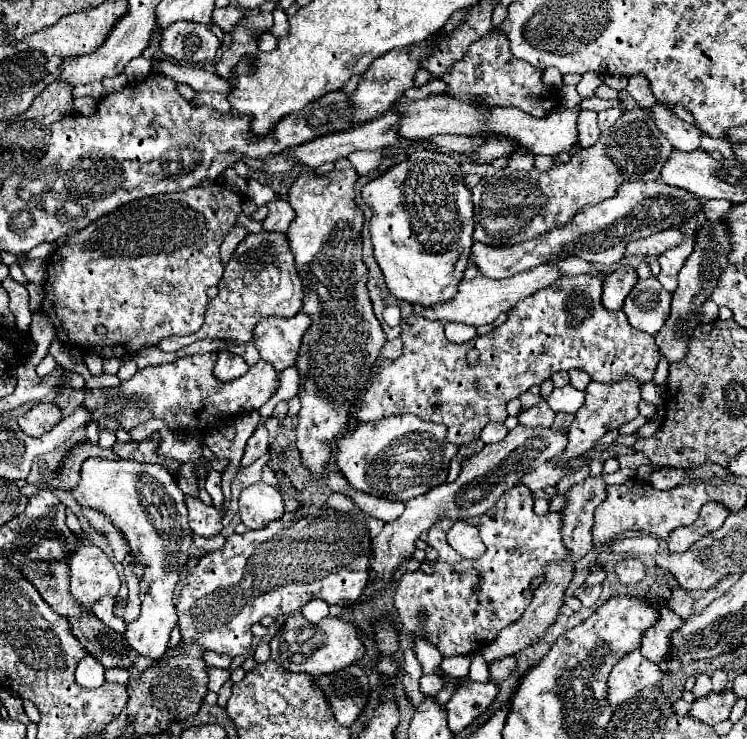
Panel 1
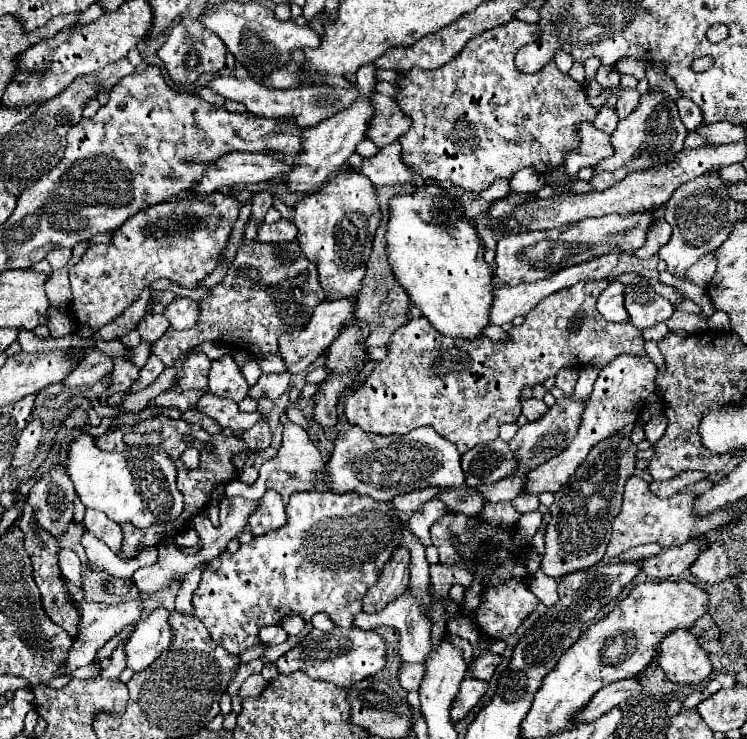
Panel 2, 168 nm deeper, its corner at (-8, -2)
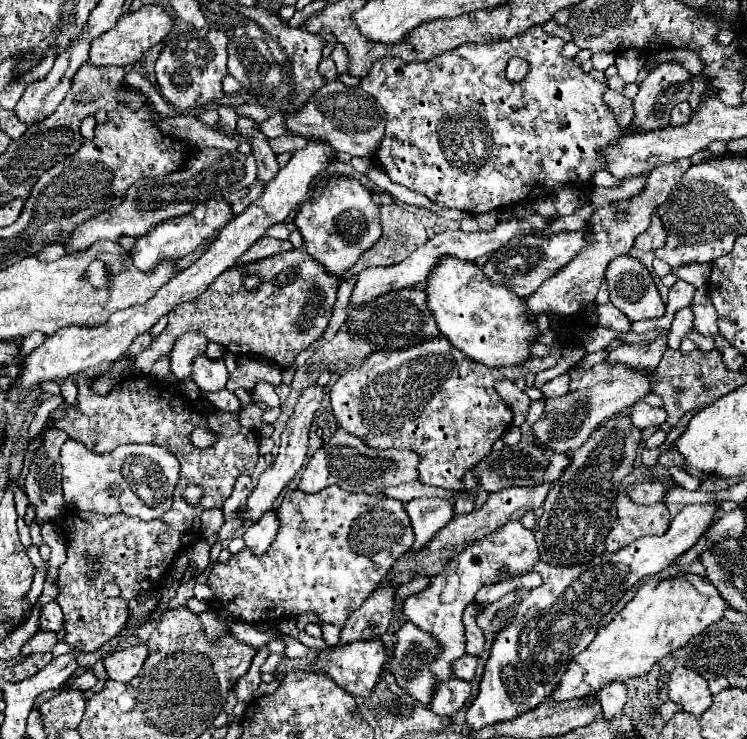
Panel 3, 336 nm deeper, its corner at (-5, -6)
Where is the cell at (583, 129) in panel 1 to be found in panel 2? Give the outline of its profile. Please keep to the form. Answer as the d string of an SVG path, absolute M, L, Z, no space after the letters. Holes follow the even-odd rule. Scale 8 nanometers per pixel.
M602 108L594 120L594 126L598 130L602 130L604 134L612 134L614 128L618 126L618 114L616 114L616 108Z

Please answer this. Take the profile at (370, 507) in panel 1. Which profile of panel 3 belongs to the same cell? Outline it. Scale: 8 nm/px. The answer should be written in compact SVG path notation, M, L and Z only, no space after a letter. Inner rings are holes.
M259 382L259 384L255 386L255 390L251 392L251 400L253 400L253 402L263 402L263 404L267 404L269 408L281 406L275 388L273 388L271 384L267 384L267 382Z

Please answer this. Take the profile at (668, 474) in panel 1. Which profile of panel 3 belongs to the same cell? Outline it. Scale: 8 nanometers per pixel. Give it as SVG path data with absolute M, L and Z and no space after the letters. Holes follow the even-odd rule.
M637 482L631 484L627 488L627 494L631 496L631 500L639 502L639 504L655 504L655 502L663 502L667 496L667 488L659 482Z

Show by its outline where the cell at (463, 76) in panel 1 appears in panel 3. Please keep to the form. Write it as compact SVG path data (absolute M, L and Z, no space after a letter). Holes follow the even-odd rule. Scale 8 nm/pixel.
M531 26L531 30L525 30L523 34L517 34L515 38L509 38L509 40L503 40L503 42L491 42L491 44L459 46L459 50L451 50L449 54L441 54L439 58L433 58L431 62L417 64L417 62L403 62L401 58L381 58L379 62L373 64L371 72L361 80L361 88L365 92L369 92L387 112L385 138L383 138L379 150L377 150L375 158L379 160L379 164L383 166L383 170L387 172L387 176L395 184L417 190L439 206L457 208L461 212L469 212L469 214L475 214L475 216L483 214L483 212L489 212L489 210L497 210L497 208L505 208L505 206L519 204L519 202L525 202L525 200L547 196L553 188L559 188L563 184L589 188L593 174L603 168L603 166L599 166L595 150L599 150L599 146L605 146L607 142L613 142L613 138L623 134L623 132L619 132L619 126L615 126L615 118L613 118L611 110L607 110L607 106L603 106L603 94L607 92L605 84L595 82L589 74L585 74L581 70L581 66L577 66L573 60L563 58L561 56L563 46L565 46L565 42L561 38L545 34L541 26ZM513 56L525 58L531 66L529 74L521 82L509 82L505 78L505 66L507 66L509 58L513 58Z

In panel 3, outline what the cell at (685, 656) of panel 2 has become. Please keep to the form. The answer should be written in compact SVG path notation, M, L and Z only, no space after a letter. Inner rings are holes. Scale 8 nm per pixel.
M679 666L671 672L667 684L669 698L683 706L685 712L699 718L711 706L711 692L707 688L707 680L701 674Z

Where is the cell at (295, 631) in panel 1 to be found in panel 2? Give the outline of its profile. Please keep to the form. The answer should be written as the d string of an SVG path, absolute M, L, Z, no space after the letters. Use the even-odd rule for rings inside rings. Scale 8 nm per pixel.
M334 628L332 632L320 632L312 630L304 642L300 642L296 648L292 648L288 654L284 654L276 666L280 674L292 674L292 672L304 672L314 680L332 682L336 686L352 686L368 676L374 676L380 672L386 664L386 644L382 636L378 636L374 630L358 630L358 628Z

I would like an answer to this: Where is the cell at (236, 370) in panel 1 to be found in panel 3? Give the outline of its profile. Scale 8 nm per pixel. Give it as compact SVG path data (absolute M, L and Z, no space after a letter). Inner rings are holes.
M199 356L193 362L193 382L201 390L217 392L223 390L229 380L229 372L223 360L209 360L207 356Z

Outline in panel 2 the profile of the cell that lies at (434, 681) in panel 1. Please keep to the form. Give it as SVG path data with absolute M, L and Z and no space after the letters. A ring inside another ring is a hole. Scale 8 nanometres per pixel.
M402 664L398 670L398 682L404 690L418 690L422 678L424 678L422 664Z

